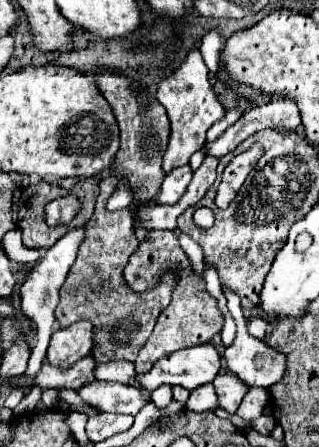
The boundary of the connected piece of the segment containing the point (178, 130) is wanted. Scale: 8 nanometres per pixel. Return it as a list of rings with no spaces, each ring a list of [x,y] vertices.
[[[195,45],[195,49],[187,55],[187,59],[181,63],[181,67],[166,77],[165,81],[161,81],[157,85],[157,101],[167,109],[167,115],[171,119],[171,139],[165,151],[165,159],[163,159],[163,171],[169,173],[175,167],[187,165],[189,157],[199,151],[205,145],[205,133],[207,129],[223,117],[225,109],[223,105],[217,101],[213,87],[209,83],[209,69],[203,63],[203,57]]]

